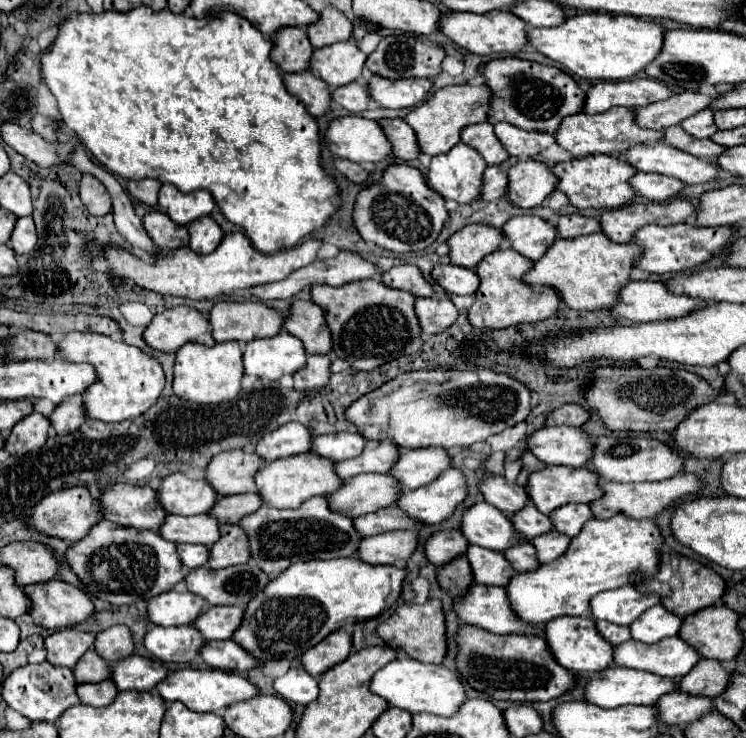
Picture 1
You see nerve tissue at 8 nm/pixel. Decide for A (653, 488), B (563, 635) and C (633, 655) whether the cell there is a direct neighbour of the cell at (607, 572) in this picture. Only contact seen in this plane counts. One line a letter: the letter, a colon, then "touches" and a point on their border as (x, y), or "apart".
A: touches (624, 515)
B: touches (567, 615)
C: apart

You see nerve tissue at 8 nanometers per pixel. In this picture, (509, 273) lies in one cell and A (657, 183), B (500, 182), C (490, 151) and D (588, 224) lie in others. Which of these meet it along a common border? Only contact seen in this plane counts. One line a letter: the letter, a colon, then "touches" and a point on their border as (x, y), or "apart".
A: apart
B: apart
C: apart
D: apart

